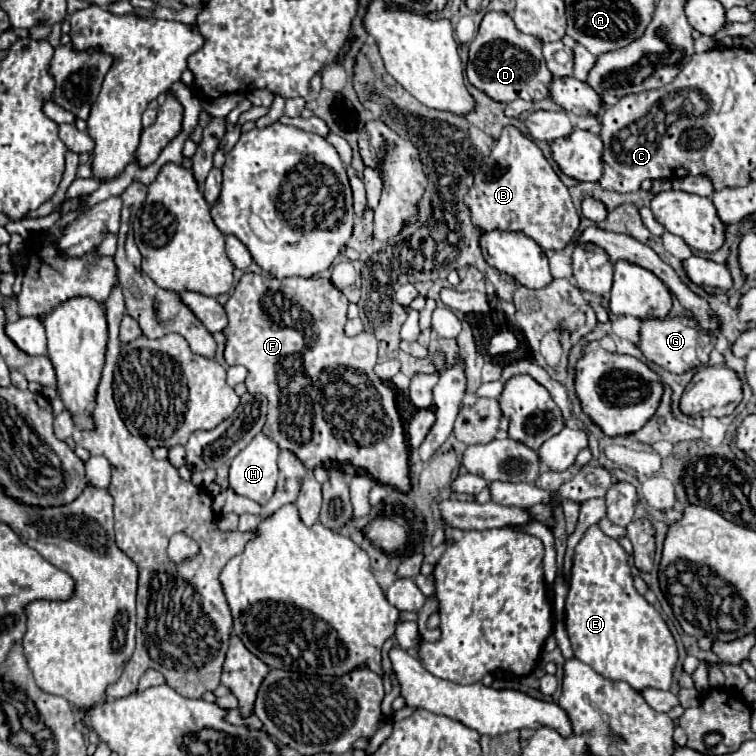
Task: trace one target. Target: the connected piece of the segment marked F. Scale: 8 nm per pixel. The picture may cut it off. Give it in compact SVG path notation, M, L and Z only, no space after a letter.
M244 273L224 311L228 315L224 359L228 365L244 365L248 369L248 391L262 393L268 399L268 419L262 429L266 437L274 439L280 449L290 449L306 469L314 469L326 461L348 461L378 482L396 487L402 493L410 491L410 453L396 395L372 371L376 365L376 337L370 331L356 337L344 333L348 299L330 279L276 279Z

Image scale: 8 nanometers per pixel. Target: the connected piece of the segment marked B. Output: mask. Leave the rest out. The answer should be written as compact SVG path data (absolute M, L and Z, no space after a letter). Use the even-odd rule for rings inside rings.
M506 125L498 137L490 159L474 175L474 185L464 199L472 211L472 223L488 233L494 229L516 231L532 237L544 251L560 251L572 239L580 225L578 211L570 199L568 187L560 181L542 149L514 125Z

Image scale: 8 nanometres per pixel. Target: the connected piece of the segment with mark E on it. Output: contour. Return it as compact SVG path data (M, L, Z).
M590 525L574 549L574 567L570 577L570 591L566 597L566 631L574 649L574 657L590 665L596 673L612 681L626 681L632 689L660 689L668 691L672 685L672 673L678 661L676 641L660 617L660 613L636 591L628 565L628 555L622 545L600 531L598 525Z

